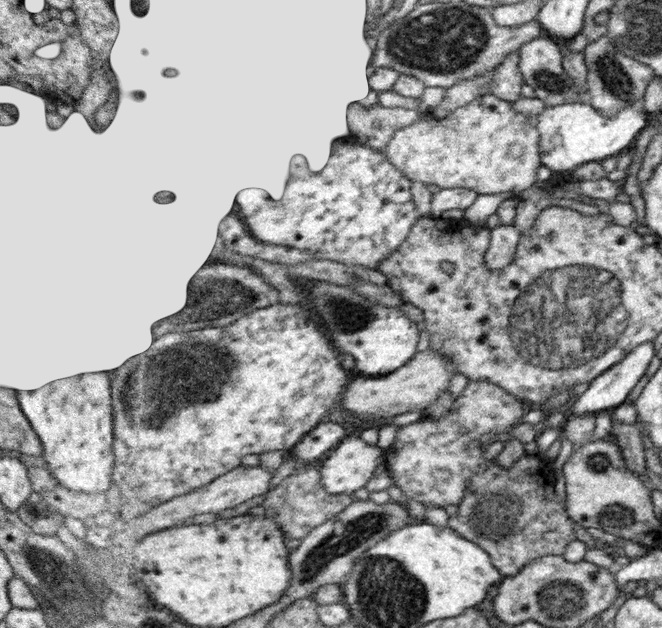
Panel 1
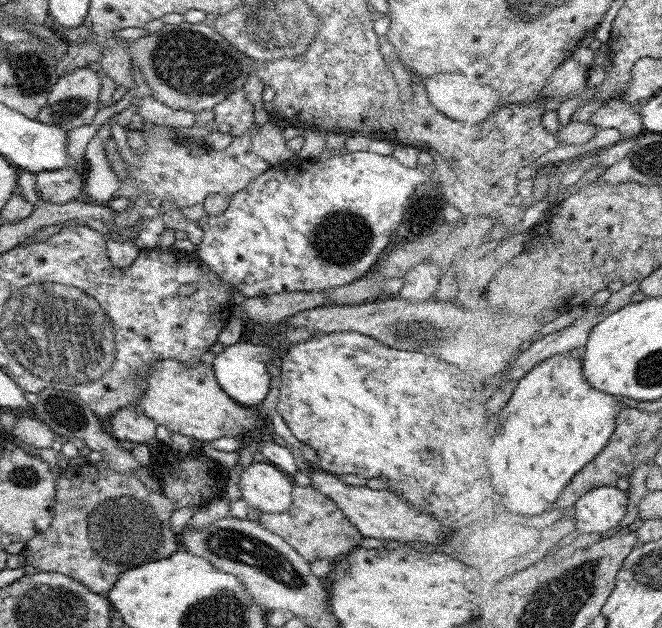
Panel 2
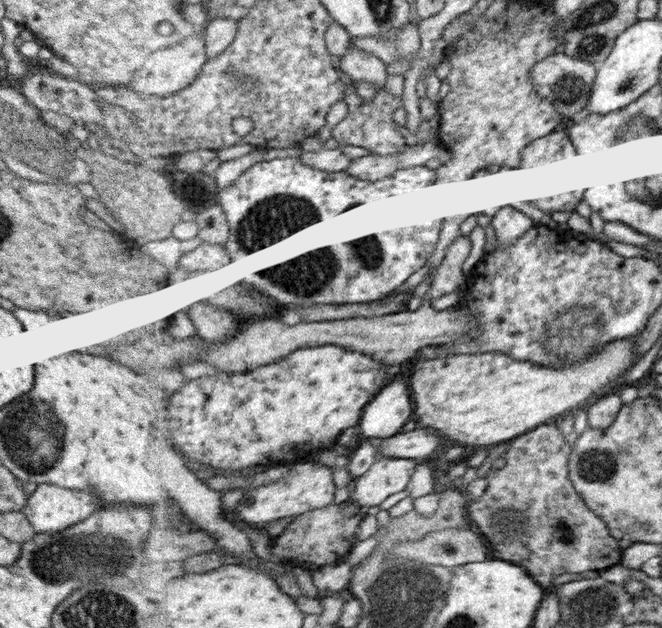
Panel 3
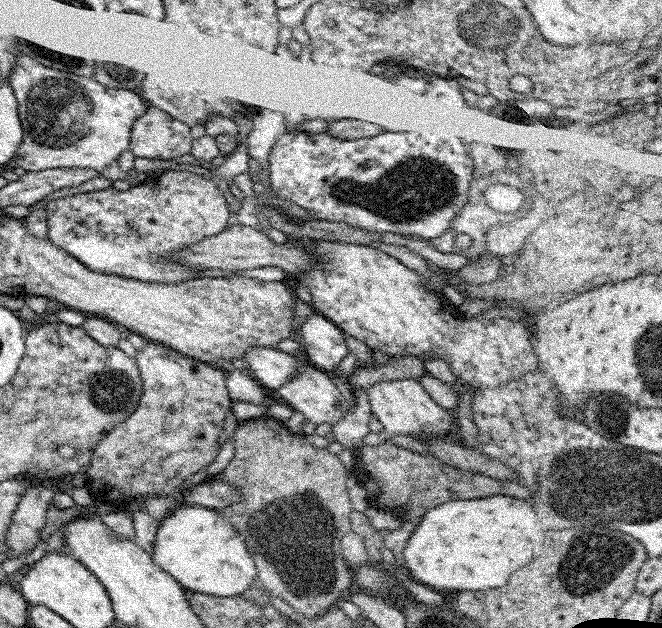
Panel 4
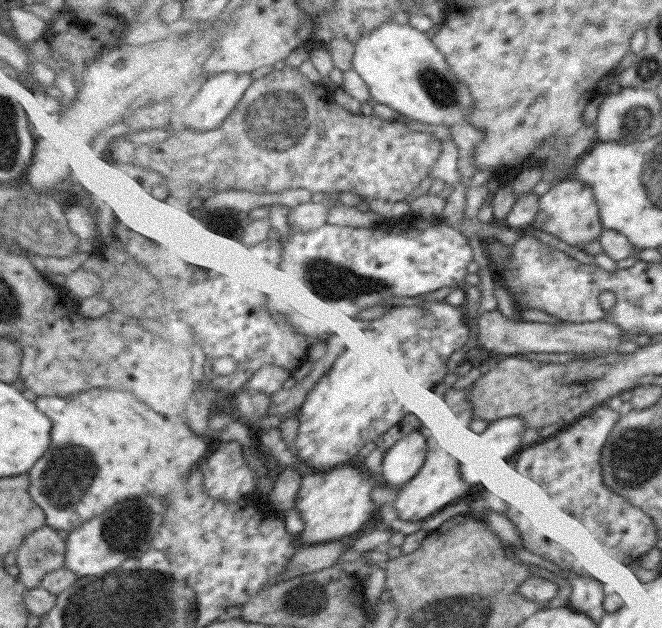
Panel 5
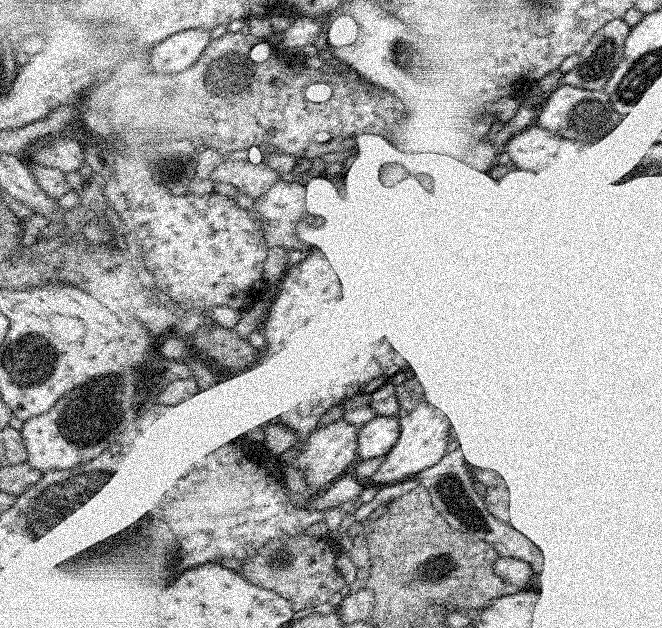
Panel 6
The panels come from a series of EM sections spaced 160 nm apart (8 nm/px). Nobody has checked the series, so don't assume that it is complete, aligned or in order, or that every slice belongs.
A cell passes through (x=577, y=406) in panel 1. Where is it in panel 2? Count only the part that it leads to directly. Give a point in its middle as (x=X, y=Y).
(x=0, y=389)

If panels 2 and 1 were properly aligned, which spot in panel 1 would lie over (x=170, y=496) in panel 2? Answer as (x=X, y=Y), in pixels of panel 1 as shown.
(x=446, y=475)

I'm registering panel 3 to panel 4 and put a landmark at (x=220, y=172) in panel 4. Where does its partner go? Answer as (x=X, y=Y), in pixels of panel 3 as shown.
(x=486, y=237)

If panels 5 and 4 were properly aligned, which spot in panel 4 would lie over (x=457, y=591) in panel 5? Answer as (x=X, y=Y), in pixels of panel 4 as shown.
(x=278, y=493)

